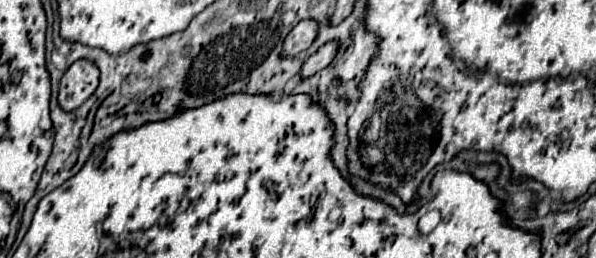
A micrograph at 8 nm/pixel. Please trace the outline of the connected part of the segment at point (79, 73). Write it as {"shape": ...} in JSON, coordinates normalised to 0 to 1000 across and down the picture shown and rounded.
{"shape":[[[144,229],[114,260],[101,322],[97,399],[107,430],[131,422],[164,337],[164,260]]]}

